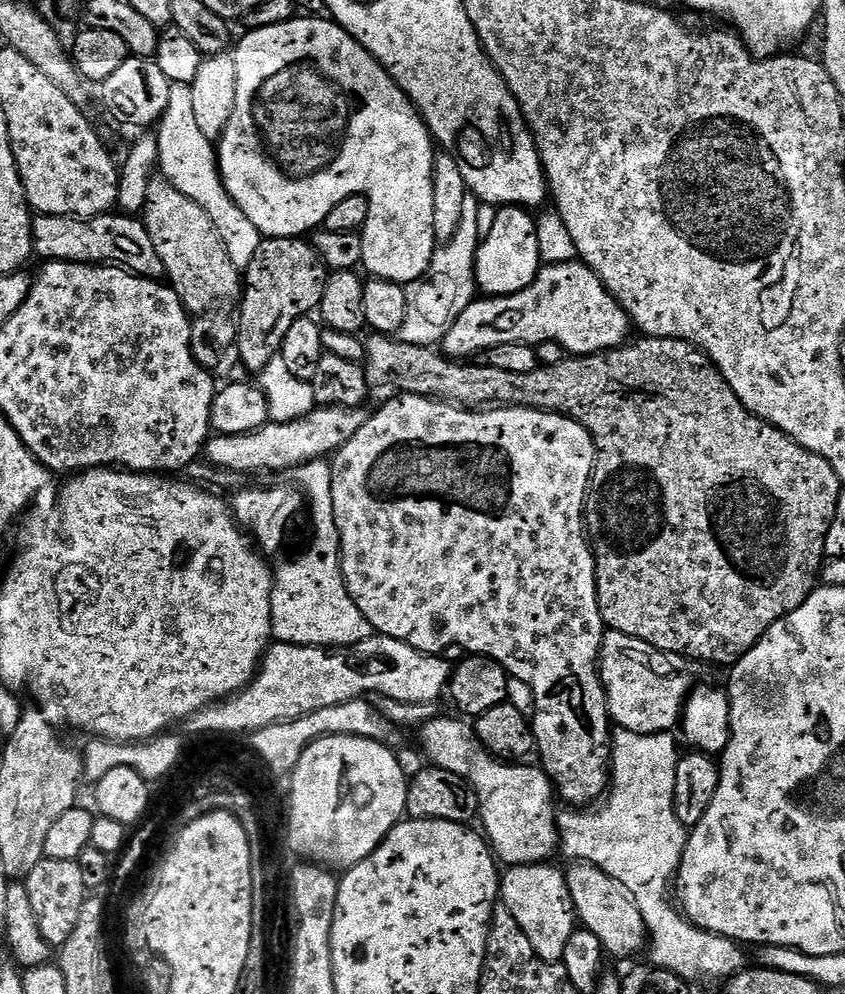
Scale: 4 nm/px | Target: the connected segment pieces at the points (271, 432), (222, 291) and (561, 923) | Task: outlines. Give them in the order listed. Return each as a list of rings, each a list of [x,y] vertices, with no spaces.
[[[315,407],[307,416],[285,419],[283,422],[269,422],[264,427],[241,436],[213,435],[206,445],[207,463],[228,469],[229,472],[284,472],[295,470],[309,460],[318,460],[339,452],[340,447],[361,426],[362,416],[355,408]]]
[[[157,178],[150,182],[150,194],[142,213],[142,219],[150,234],[150,242],[154,242],[154,250],[158,250],[158,258],[162,258],[167,283],[178,294],[178,298],[184,303],[189,313],[203,314],[213,311],[217,307],[216,300],[234,299],[235,301],[241,295],[241,269],[236,268],[234,262],[230,262],[230,254],[218,230],[212,224],[210,214],[206,214],[206,210],[198,206],[198,202],[186,198],[186,194],[182,194],[182,190],[178,190],[170,181]]]
[[[551,863],[517,864],[509,867],[500,878],[499,899],[502,907],[514,914],[514,922],[522,926],[522,934],[530,938],[534,954],[551,964],[559,964],[566,954],[566,941],[578,927],[576,907],[570,898],[568,878]]]

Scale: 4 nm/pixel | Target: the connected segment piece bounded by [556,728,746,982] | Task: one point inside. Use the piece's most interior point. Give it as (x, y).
(640, 843)

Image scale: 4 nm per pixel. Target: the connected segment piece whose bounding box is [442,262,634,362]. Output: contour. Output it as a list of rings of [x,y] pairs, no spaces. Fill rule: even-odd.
[[[583,262],[566,264],[544,264],[540,273],[534,278],[526,290],[515,292],[509,296],[493,296],[491,298],[476,298],[450,326],[442,341],[443,355],[456,362],[464,362],[477,352],[483,354],[494,346],[503,344],[537,345],[547,340],[558,342],[564,347],[565,353],[572,356],[589,356],[595,352],[606,352],[609,348],[618,348],[629,339],[628,331],[633,331],[634,325],[628,319],[624,307],[608,292],[607,286],[598,278],[594,269]]]

